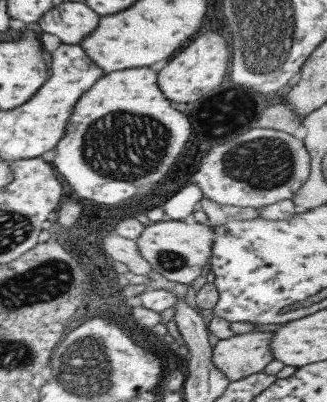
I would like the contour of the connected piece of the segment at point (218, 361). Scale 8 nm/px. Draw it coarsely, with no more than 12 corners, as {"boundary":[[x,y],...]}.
{"boundary":[[272,331],[233,335],[211,348],[226,381],[262,372]]}

